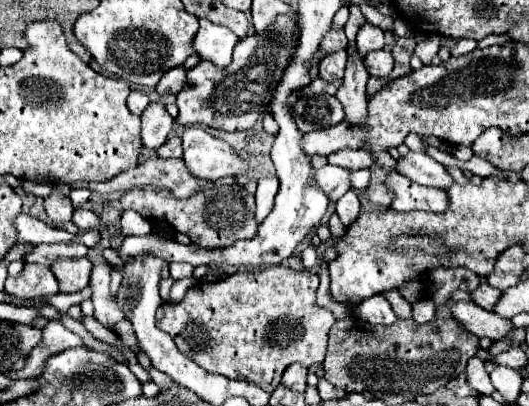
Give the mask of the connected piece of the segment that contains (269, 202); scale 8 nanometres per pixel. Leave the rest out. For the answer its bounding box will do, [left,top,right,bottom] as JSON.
[256,174,280,224]

